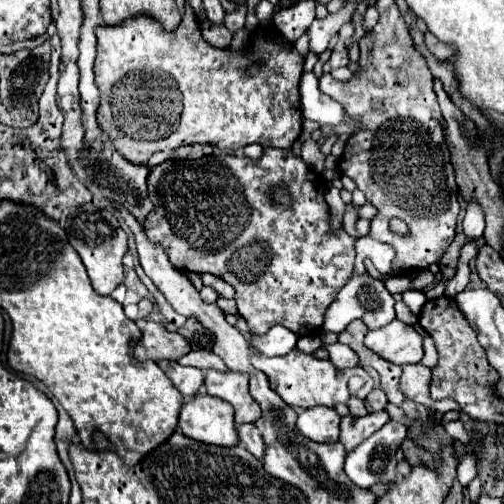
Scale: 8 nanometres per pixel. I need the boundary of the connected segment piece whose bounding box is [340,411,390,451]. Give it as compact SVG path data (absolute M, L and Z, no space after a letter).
M386 411L370 413L366 417L342 417L340 423L340 443L346 447L346 451L354 451L362 441L366 441L372 433L376 433L384 423L388 423L390 417Z

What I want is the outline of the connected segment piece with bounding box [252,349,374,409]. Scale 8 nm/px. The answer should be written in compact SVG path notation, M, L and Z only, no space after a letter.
M300 349L290 351L288 355L282 357L266 357L262 353L254 353L252 355L252 365L260 371L264 371L264 375L270 381L270 387L282 397L284 403L288 403L290 407L314 407L314 405L326 405L326 407L334 407L336 403L348 403L350 393L348 393L348 379L352 375L360 375L364 379L364 387L356 393L358 399L366 399L366 395L374 389L374 379L362 369L362 367L354 367L354 369L344 369L342 373L336 371L336 367L328 361L328 359L314 359L314 355L306 355Z

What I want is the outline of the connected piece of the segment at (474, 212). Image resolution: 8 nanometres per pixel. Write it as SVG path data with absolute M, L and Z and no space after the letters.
M468 201L466 203L466 215L462 221L464 227L464 235L468 239L480 239L484 233L484 211L482 205L476 201Z

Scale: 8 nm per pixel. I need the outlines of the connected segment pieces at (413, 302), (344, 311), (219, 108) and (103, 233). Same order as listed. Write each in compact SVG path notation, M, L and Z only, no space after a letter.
M408 291L408 293L402 293L402 299L404 299L404 303L414 311L414 315L418 315L420 309L422 309L422 305L426 303L426 297L424 297L422 291Z
M352 273L350 275L350 281L338 291L336 299L328 307L328 313L326 313L322 329L340 333L354 319L362 319L368 329L384 327L386 323L390 323L394 319L394 297L390 295L390 291L384 287L382 281L370 277L368 273Z
M186 7L180 27L172 33L166 33L152 17L132 17L116 27L96 29L96 37L98 57L94 73L100 89L98 123L114 147L136 165L148 161L156 151L190 143L210 143L224 151L234 151L250 143L260 143L262 147L292 147L302 133L298 83L304 59L294 47L282 47L282 37L276 35L276 29L256 29L244 53L228 55L224 49L216 49L204 41L196 15Z
M86 203L86 205L76 207L74 213L70 213L66 217L64 229L68 233L70 245L78 251L96 293L110 295L124 279L124 275L122 275L124 273L122 271L122 257L128 251L128 237L122 231L118 219L110 211L98 209L96 205Z

